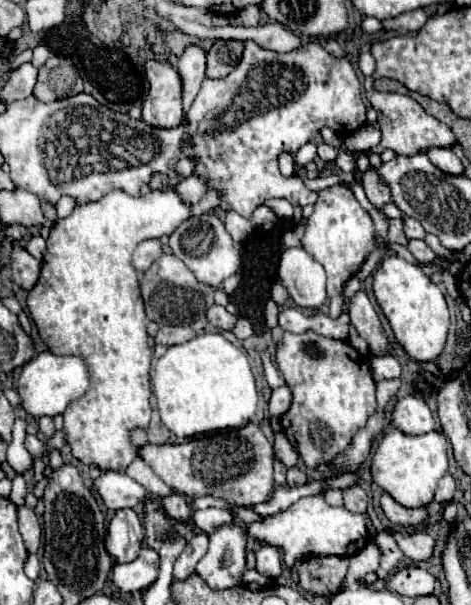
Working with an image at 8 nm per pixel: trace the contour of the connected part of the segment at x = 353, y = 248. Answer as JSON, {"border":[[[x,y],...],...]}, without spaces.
{"border":[[[343,185],[327,187],[319,193],[315,203],[315,211],[305,221],[305,237],[303,249],[313,255],[327,271],[327,297],[329,297],[329,315],[337,317],[341,313],[341,293],[349,277],[353,277],[367,255],[375,249],[373,243],[373,221],[369,213],[357,203],[353,193]]]}

